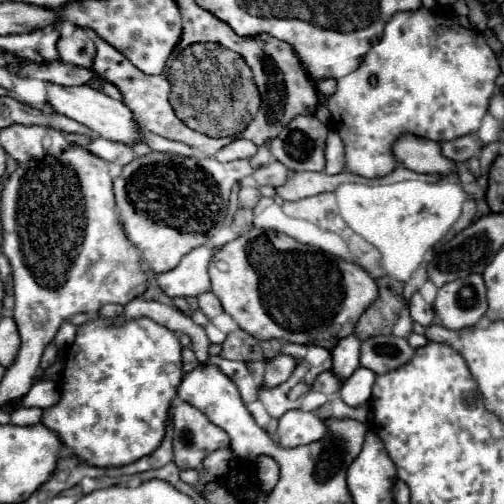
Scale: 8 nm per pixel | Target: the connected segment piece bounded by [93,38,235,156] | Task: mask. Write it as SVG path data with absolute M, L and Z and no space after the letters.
M95 38L95 46L97 46L97 52L95 52L95 60L93 60L93 70L113 82L119 92L121 92L121 102L133 112L133 116L137 116L137 120L141 120L143 128L159 134L159 136L165 136L169 140L179 140L187 146L193 146L193 148L199 148L205 156L213 156L217 154L217 150L221 150L223 146L231 144L235 138L229 136L229 138L209 138L205 134L199 134L195 130L191 130L189 126L185 126L173 112L171 104L169 104L169 80L167 80L167 74L159 74L159 76L147 76L143 74L139 68L135 68L121 52L117 52L111 44L107 44L105 40L101 38Z

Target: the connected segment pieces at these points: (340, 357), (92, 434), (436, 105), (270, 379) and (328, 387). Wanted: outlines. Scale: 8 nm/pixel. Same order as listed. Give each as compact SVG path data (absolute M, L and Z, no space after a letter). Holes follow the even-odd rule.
M353 332L345 336L345 340L339 340L337 346L333 348L333 372L341 378L347 380L357 368L359 368L359 356L361 356L361 340Z
M93 316L89 322L81 324L77 328L77 336L73 340L73 344L67 350L65 356L65 372L61 378L61 400L55 406L49 406L43 410L43 424L49 430L55 430L59 434L59 438L63 440L63 444L67 444L69 448L73 448L73 454L83 458L87 464L93 466L123 466L123 464L131 464L147 454L151 454L163 440L165 434L165 422L167 422L167 412L169 412L169 400L177 394L177 386L181 384L183 378L183 362L181 362L181 342L175 336L175 332L171 332L169 328L153 322L151 318L135 318L135 320L127 320L125 324L117 326L113 324L109 318L101 318L101 316Z
M419 8L415 12L395 14L383 32L383 38L363 58L361 66L337 80L337 92L327 100L331 110L333 128L339 132L345 144L345 170L365 178L377 178L389 174L397 160L391 154L391 144L405 132L423 136L429 140L455 140L479 130L483 116L487 114L489 98L495 92L495 80L501 74L501 66L493 50L487 46L481 32L463 28L455 18L441 16ZM369 76L377 76L377 86L369 84Z
M279 354L273 360L269 360L267 372L265 372L265 378L263 378L263 386L277 386L277 384L285 382L291 376L297 362L299 360L293 360L293 356L285 356L285 354Z
M331 370L323 372L317 376L315 384L313 384L313 390L319 390L323 394L335 394L341 390L341 380L337 380L337 376L333 376Z

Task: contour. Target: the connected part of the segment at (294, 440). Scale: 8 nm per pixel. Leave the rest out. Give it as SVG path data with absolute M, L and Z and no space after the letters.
M289 410L283 418L279 418L273 438L283 448L295 448L301 444L311 444L313 440L321 440L325 434L327 428L315 412Z

